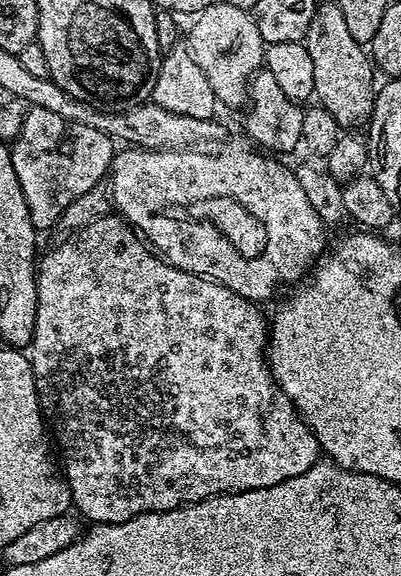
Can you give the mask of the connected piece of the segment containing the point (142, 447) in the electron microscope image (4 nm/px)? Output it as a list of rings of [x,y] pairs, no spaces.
[[[118,215],[97,218],[84,229],[75,230],[44,257],[42,254],[37,265],[37,315],[29,356],[43,419],[61,454],[61,469],[71,492],[71,504],[76,510],[79,508],[80,518],[88,517],[88,522],[101,525],[121,523],[142,513],[169,511],[210,497],[220,497],[222,493],[273,487],[320,464],[317,435],[313,435],[310,427],[299,418],[295,404],[283,394],[271,374],[267,363],[269,321],[263,318],[259,309],[262,308],[256,302],[237,295],[229,287],[173,267],[152,252],[142,236]]]

